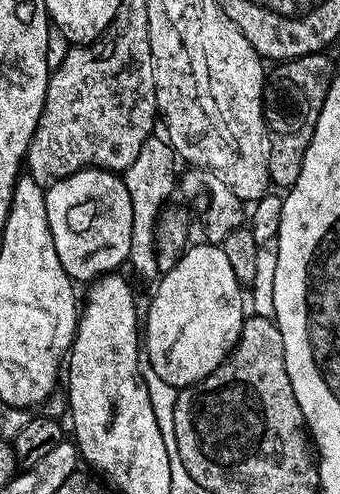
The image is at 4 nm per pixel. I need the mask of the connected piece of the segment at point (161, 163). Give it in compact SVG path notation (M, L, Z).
M153 134L142 144L134 163L122 174L131 204L131 248L128 253L128 264L138 277L149 284L157 281L161 273L156 254L156 222L165 207L164 202L176 188L174 160L176 161L176 154L167 139L163 135Z

